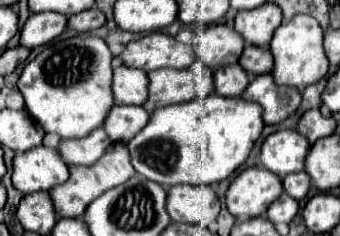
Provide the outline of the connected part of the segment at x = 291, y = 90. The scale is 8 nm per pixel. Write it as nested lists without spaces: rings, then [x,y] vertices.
[[[270,73],[256,75],[246,91],[242,93],[244,101],[258,103],[264,109],[264,123],[276,125],[290,117],[298,105],[300,105],[300,91],[296,87],[286,87],[286,85],[276,85]]]

